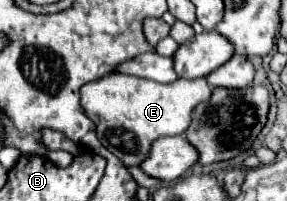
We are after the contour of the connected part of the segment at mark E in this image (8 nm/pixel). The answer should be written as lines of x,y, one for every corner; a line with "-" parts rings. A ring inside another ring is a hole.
112,73
82,87
82,105
96,123
98,139
124,165
138,167
150,153
152,143
164,135
182,135
190,121
192,109
210,99
212,87
206,79
178,79
174,83
156,83
134,75

